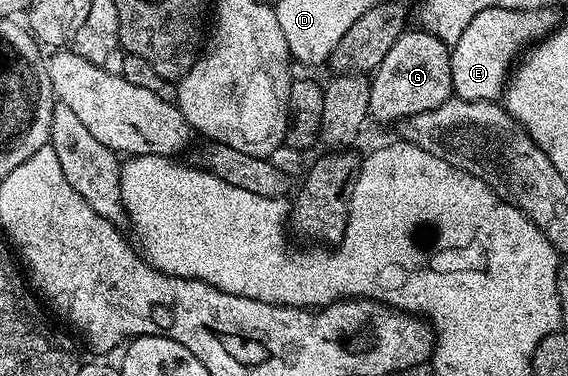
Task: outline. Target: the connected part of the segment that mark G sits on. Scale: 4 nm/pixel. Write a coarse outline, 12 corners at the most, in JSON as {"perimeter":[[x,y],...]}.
{"perimeter":[[423,29],[390,45],[368,114],[403,121],[453,94],[449,44]]}

